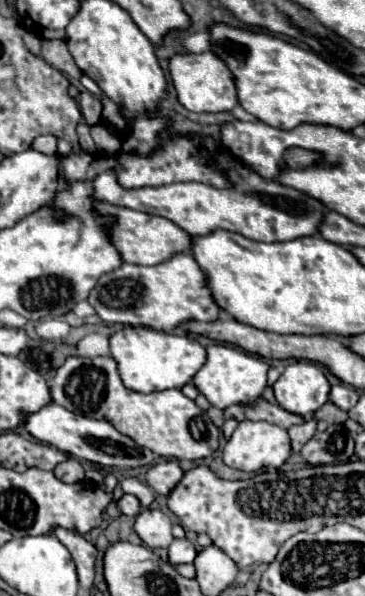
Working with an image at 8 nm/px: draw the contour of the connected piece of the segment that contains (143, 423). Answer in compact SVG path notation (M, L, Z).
M69 357L51 381L51 397L73 413L111 421L117 431L131 437L141 447L151 449L155 455L205 459L219 445L221 431L211 423L207 413L195 405L195 401L181 393L181 389L157 391L151 395L129 391L119 377L115 359L111 357Z

